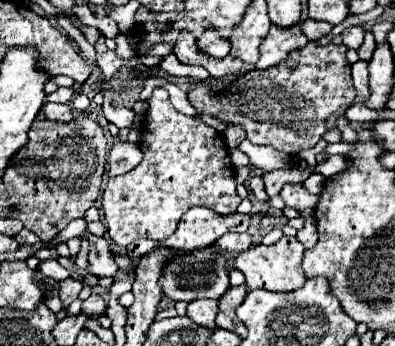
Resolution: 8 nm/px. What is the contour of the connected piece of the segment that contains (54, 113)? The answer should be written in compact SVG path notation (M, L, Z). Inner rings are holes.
M46 103L42 107L46 119L52 119L52 121L72 121L74 119L74 113L70 109L70 105L60 105L60 103Z

